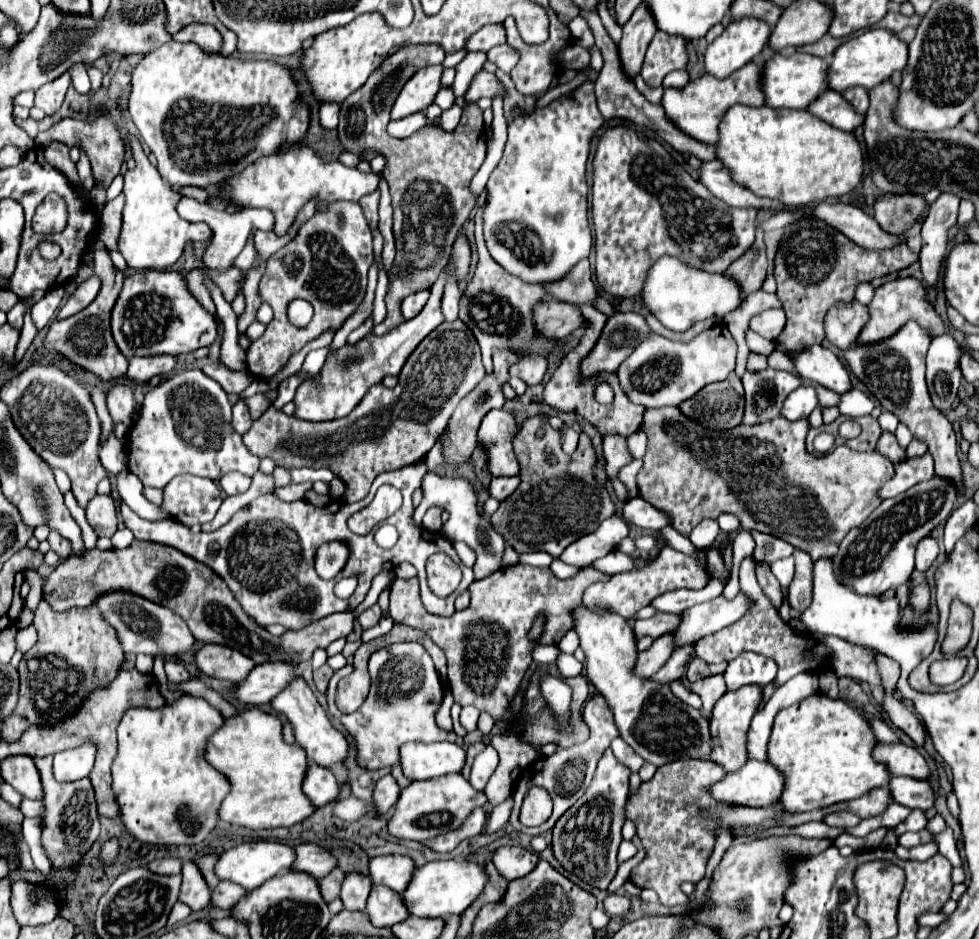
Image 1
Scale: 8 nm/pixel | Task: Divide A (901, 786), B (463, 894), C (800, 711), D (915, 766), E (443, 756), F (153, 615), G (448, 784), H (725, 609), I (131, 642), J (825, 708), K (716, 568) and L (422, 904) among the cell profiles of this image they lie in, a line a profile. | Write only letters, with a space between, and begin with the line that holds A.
A
B L
C J
D
E
F I
G
H
K

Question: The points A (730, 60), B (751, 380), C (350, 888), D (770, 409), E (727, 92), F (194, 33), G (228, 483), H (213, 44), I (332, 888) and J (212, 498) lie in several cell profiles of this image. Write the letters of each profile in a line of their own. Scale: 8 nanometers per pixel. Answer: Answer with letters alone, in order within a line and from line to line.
A
B D
C
E
F H
G
I
J

